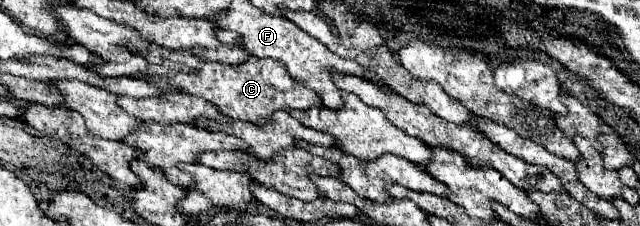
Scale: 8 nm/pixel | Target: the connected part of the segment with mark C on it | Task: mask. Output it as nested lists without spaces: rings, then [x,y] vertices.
[[[150,47],[150,49],[142,51],[140,55],[146,57],[150,63],[160,63],[160,59],[174,59],[192,69],[198,69],[200,71],[198,75],[170,73],[168,79],[186,93],[192,93],[202,99],[210,99],[210,103],[214,103],[224,115],[228,115],[232,119],[266,125],[266,123],[270,123],[272,115],[280,109],[308,111],[312,107],[322,105],[322,99],[316,95],[314,89],[306,87],[298,79],[290,79],[290,75],[286,75],[286,69],[274,59],[250,57],[246,63],[232,67],[232,65],[224,65],[224,63],[212,63],[212,61],[198,59],[190,51],[174,51],[174,49],[162,49],[162,47]]]

